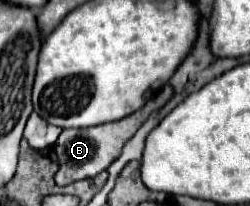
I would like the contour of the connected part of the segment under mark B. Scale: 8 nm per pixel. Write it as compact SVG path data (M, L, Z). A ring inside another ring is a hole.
M169 87L161 89L157 93L157 97L149 99L143 105L143 109L139 109L139 111L135 111L135 113L119 119L119 121L105 123L105 125L97 125L97 127L87 127L87 129L65 129L59 135L57 143L55 143L55 153L57 153L57 159L59 159L59 171L55 175L55 183L57 185L69 185L73 181L81 181L81 179L87 179L87 177L95 177L101 171L105 171L111 165L111 161L115 161L115 157L119 157L123 143L131 135L135 135L135 131L149 117L149 113L155 111L155 109L161 109L167 101L169 101Z

